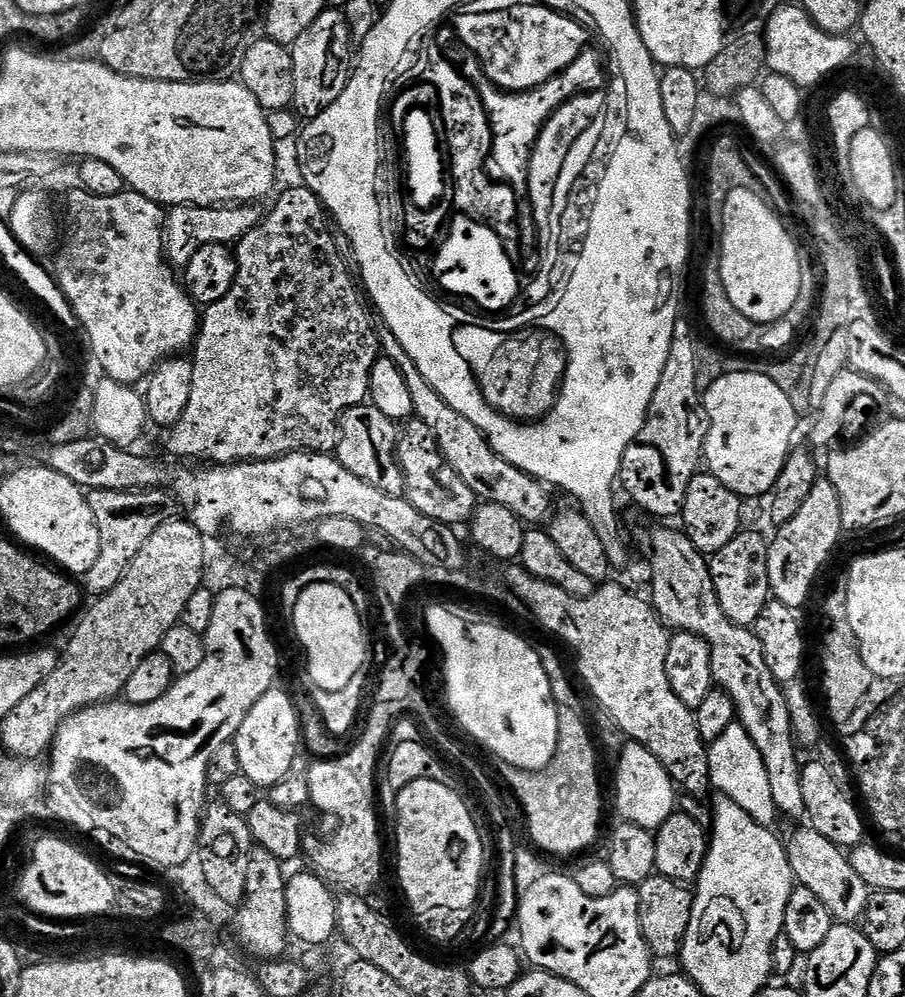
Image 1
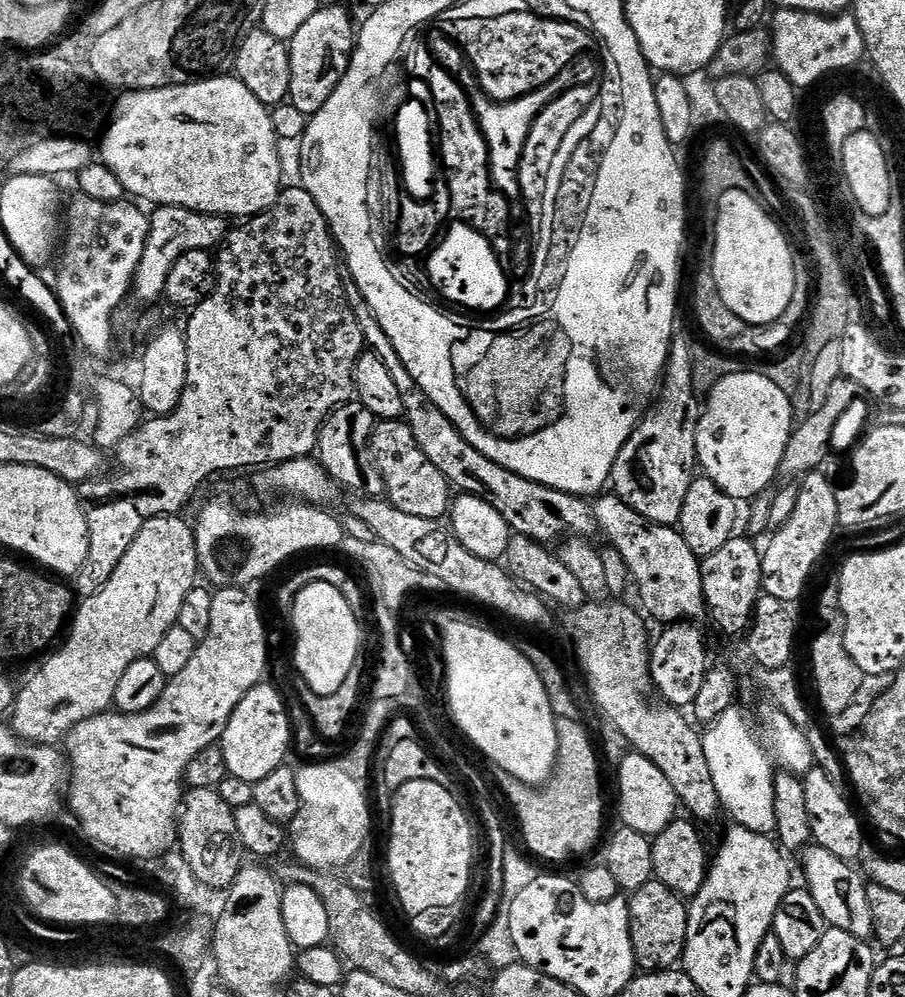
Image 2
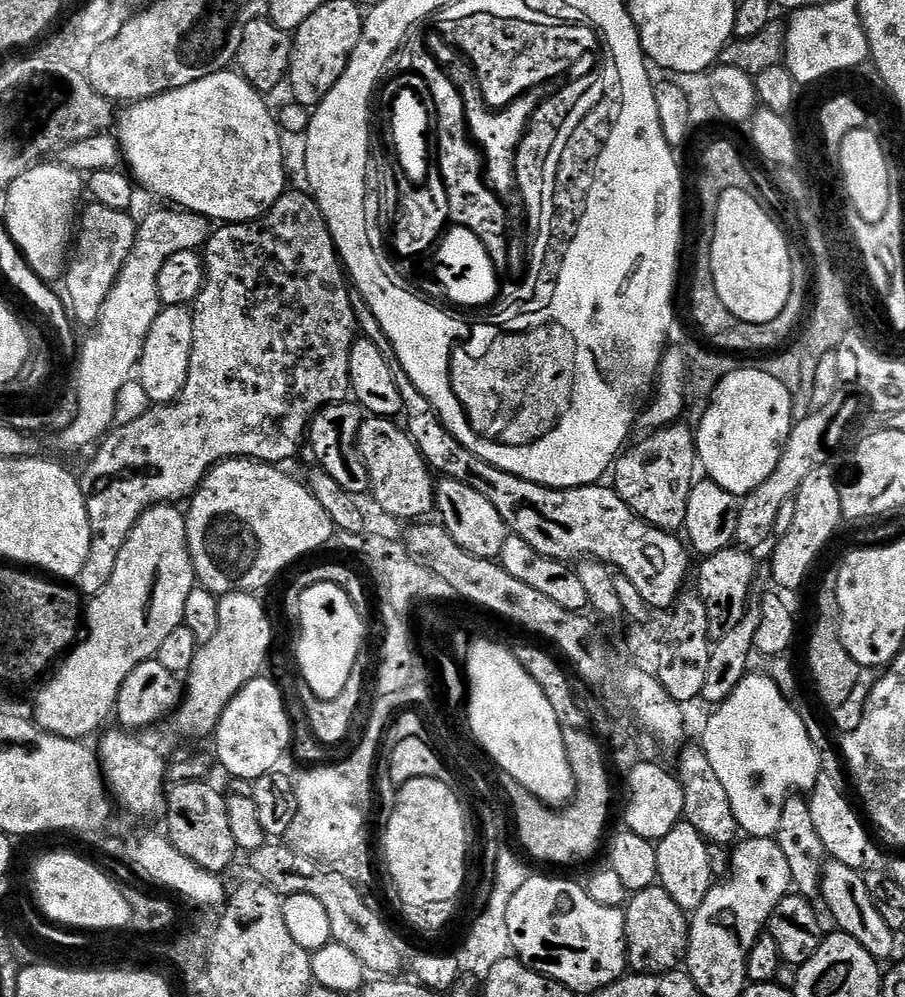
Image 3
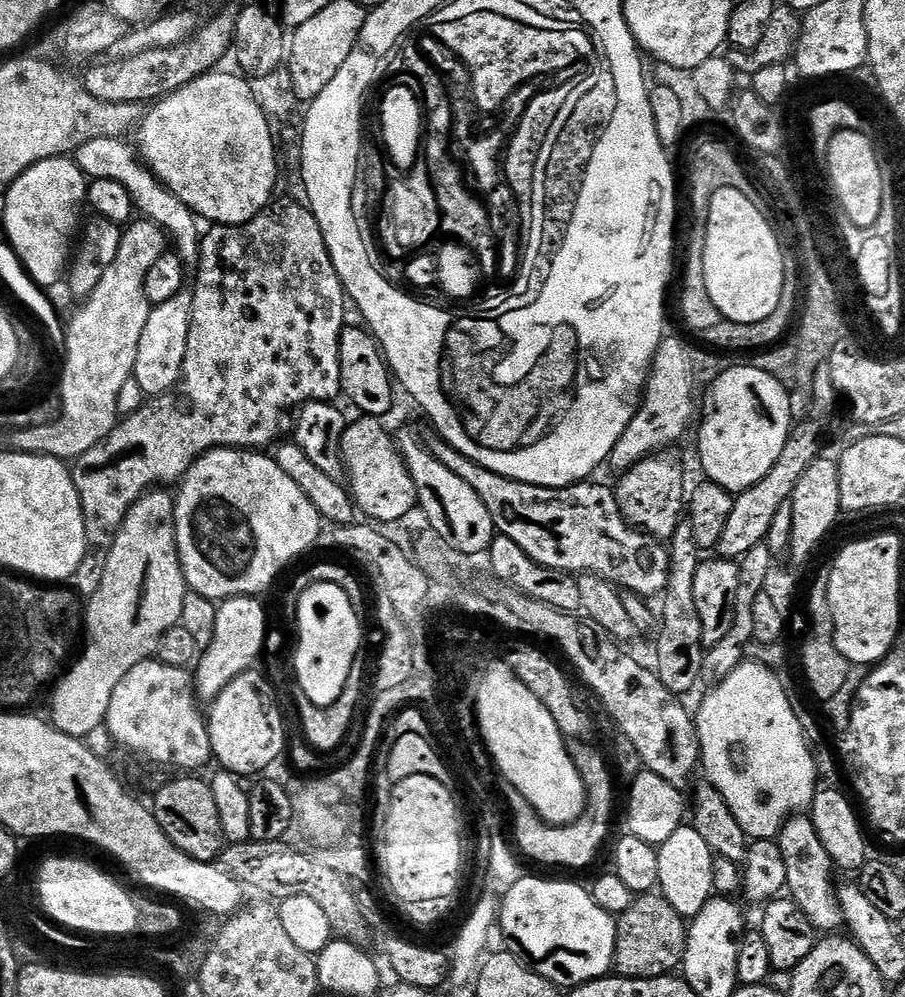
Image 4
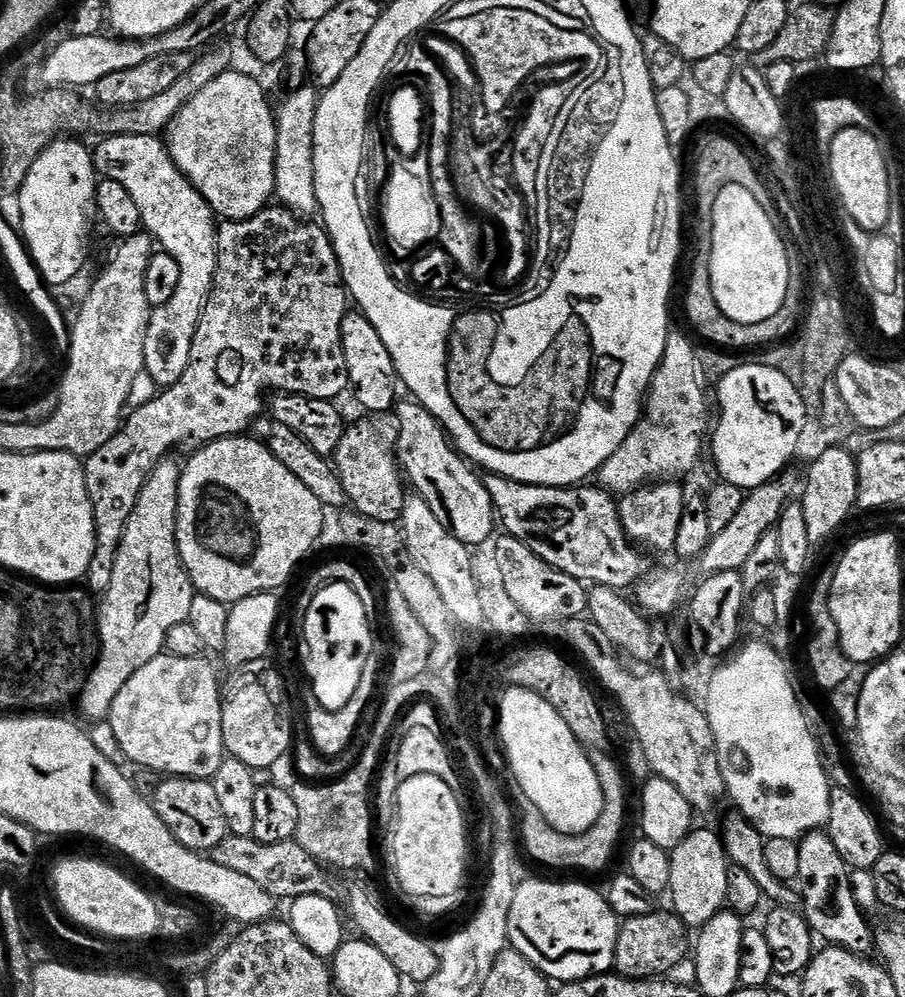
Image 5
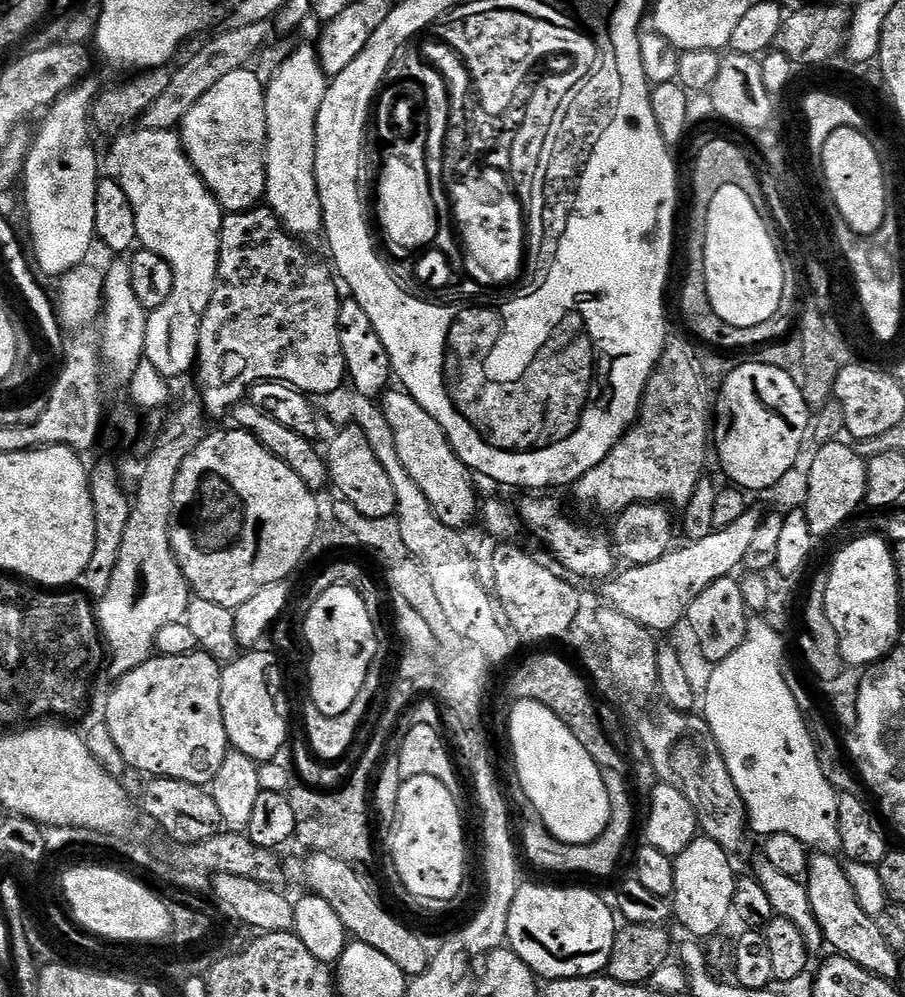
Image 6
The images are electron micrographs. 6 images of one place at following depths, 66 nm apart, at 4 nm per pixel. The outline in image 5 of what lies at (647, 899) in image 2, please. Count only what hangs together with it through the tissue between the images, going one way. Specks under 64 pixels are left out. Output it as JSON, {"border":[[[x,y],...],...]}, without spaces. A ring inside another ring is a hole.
{"border":[[[653,910],[641,916],[629,916],[620,925],[616,947],[615,971],[625,980],[664,978],[690,956],[690,929],[675,911]]]}

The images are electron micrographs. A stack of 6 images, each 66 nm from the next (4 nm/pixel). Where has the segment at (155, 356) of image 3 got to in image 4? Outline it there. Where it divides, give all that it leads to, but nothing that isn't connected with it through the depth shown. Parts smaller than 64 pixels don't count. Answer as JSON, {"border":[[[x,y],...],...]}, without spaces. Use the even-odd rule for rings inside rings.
{"border":[[[191,291],[180,292],[165,304],[153,307],[150,322],[146,324],[139,346],[138,362],[134,379],[139,382],[149,397],[168,394],[179,385],[190,355],[188,340],[192,337],[192,297]]]}

